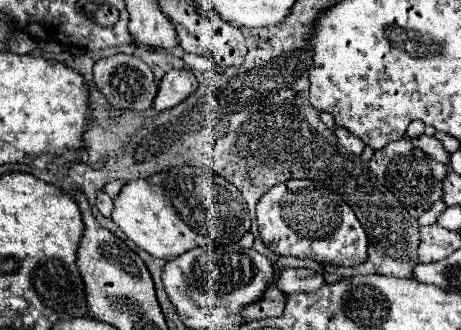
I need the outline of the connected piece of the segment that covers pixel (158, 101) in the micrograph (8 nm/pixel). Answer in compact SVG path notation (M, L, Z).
M171 69L163 75L157 97L153 101L155 111L163 111L179 105L197 89L197 79L187 69Z

